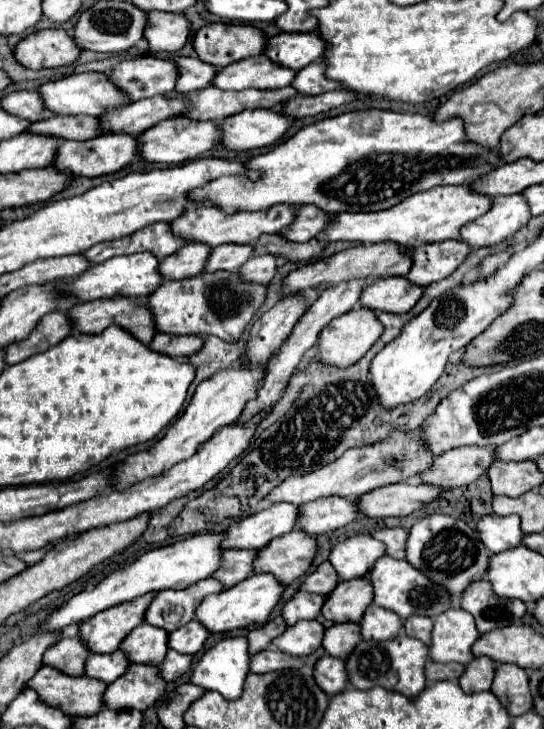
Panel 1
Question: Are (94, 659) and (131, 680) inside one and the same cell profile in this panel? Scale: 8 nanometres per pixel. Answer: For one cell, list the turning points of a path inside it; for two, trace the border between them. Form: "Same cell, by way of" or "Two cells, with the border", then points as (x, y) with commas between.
Two cells, with the border (108, 685), (115, 682), (115, 680), (117, 680), (119, 676), (122, 676), (132, 663)

